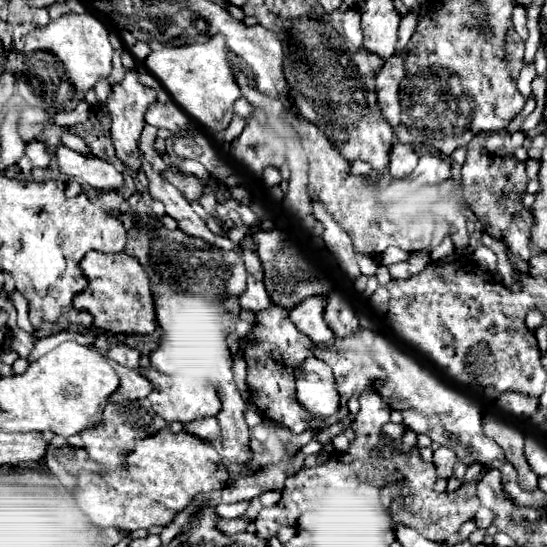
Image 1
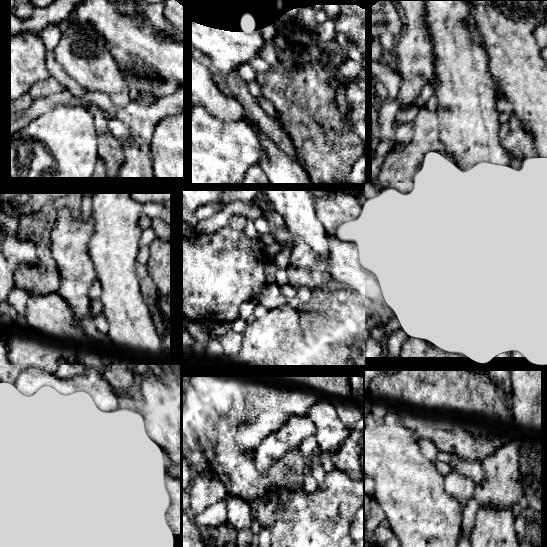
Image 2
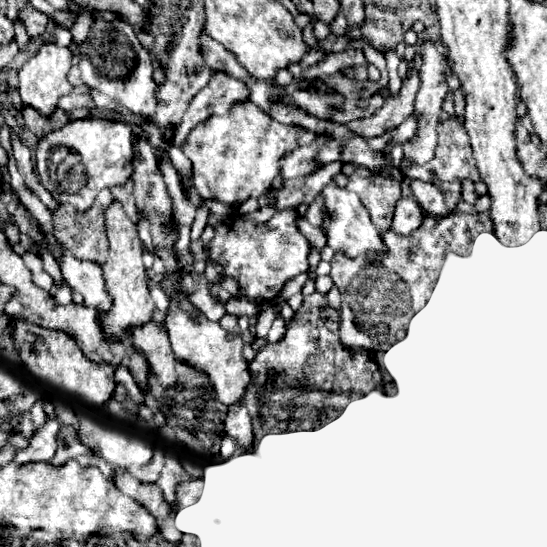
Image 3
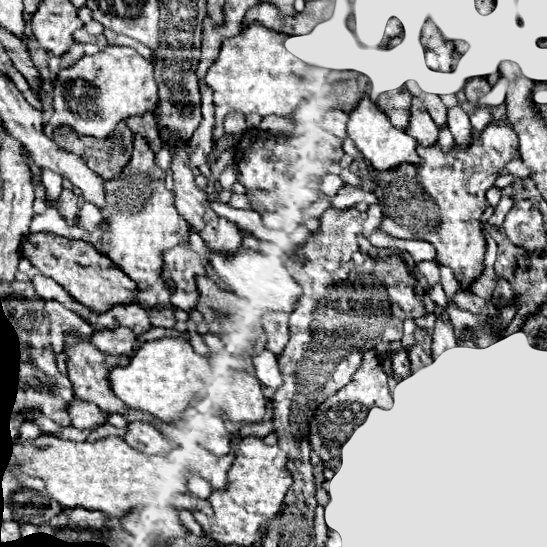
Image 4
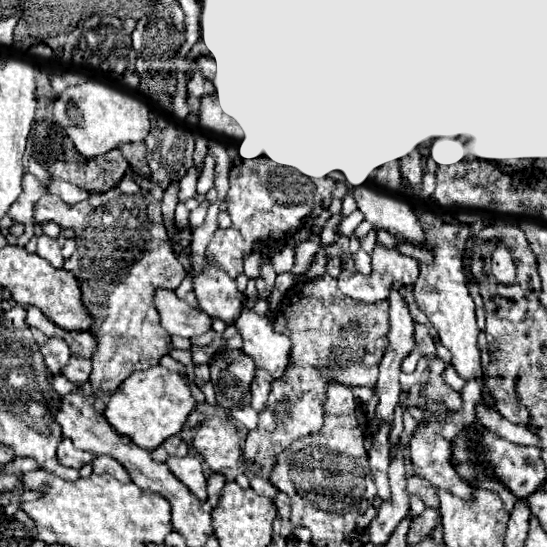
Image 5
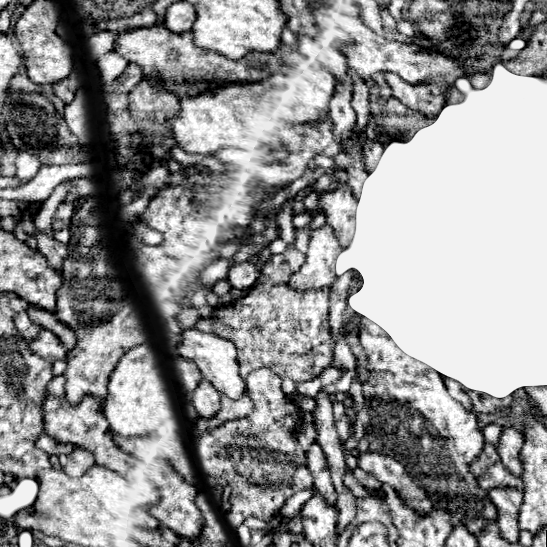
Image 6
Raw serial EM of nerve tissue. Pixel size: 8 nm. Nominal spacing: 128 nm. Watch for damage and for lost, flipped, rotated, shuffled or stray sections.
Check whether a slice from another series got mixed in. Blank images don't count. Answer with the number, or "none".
none

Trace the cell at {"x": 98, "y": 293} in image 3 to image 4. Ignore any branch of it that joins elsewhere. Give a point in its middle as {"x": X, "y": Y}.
{"x": 21, "y": 121}

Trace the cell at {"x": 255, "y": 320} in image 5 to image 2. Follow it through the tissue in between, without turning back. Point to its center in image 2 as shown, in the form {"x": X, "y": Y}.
{"x": 116, "y": 241}

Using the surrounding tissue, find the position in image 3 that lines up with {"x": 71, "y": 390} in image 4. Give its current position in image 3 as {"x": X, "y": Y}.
{"x": 56, "y": 422}

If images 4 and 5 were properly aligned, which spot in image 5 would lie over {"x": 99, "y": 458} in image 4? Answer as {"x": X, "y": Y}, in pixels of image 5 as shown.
{"x": 76, "y": 488}

